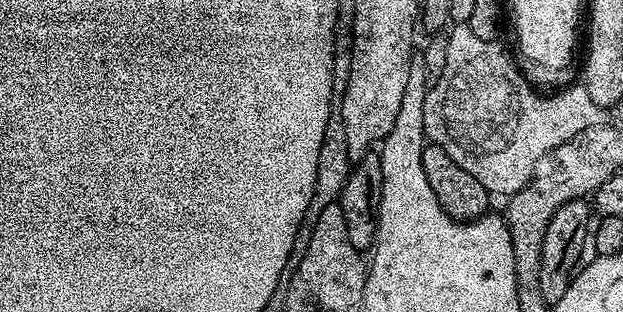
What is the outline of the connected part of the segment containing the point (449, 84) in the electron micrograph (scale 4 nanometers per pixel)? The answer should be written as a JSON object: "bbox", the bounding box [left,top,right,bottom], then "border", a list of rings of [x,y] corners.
{"bbox":[423,25,603,197],"border":[[[467,25],[454,26],[447,35],[447,65],[443,65],[443,77],[431,84],[423,101],[426,140],[442,147],[493,197],[508,197],[519,193],[519,189],[526,187],[533,178],[535,168],[542,162],[540,159],[544,155],[545,158],[552,156],[553,150],[568,139],[574,139],[588,127],[598,126],[603,115],[602,108],[597,107],[595,101],[591,101],[583,85],[557,91],[554,95],[540,95],[521,76],[520,69],[505,52],[503,43],[483,41],[482,38],[475,37]]]}

